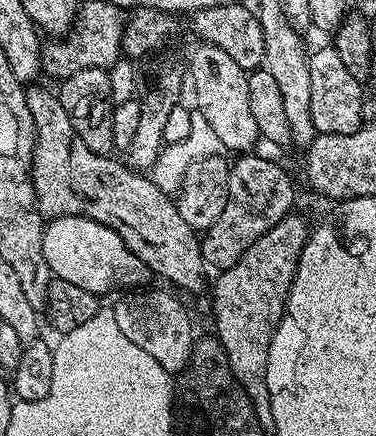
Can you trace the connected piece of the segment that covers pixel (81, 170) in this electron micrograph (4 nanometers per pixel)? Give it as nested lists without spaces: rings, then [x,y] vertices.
[[[34,83],[26,89],[28,111],[34,124],[34,154],[30,164],[30,178],[36,191],[38,210],[43,218],[53,219],[64,216],[83,216],[84,219],[95,220],[104,227],[118,232],[128,249],[139,256],[147,265],[149,272],[156,278],[163,277],[190,293],[207,292],[208,266],[202,257],[202,243],[199,234],[184,218],[180,216],[177,200],[165,193],[145,172],[135,171],[129,164],[113,161],[113,156],[97,153],[76,135],[76,127],[72,127],[72,119],[68,119],[68,111],[64,111],[64,103],[60,103],[57,92],[49,93],[41,89],[41,84]]]

